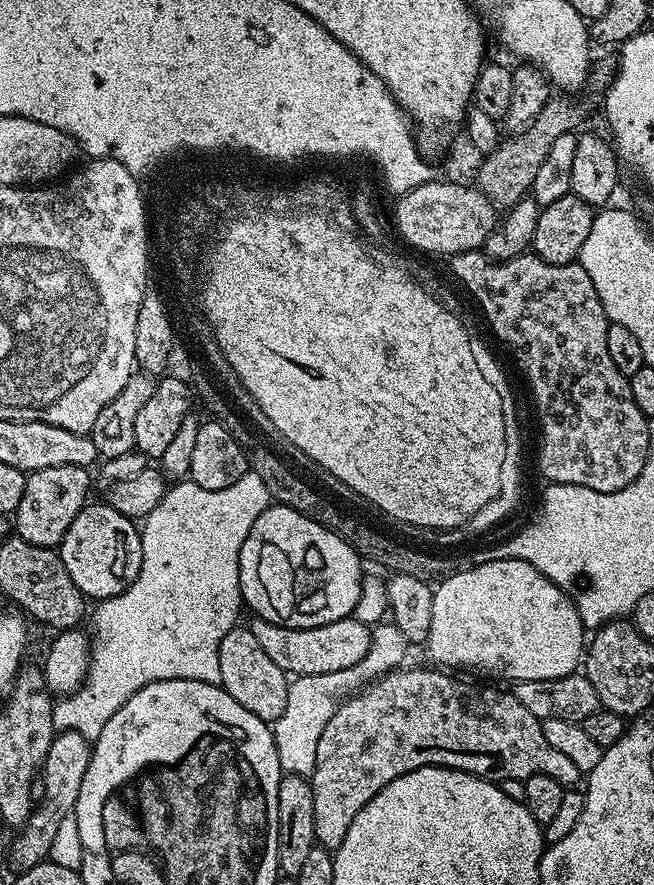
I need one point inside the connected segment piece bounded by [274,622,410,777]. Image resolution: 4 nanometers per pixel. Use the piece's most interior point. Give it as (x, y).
(311, 701)

